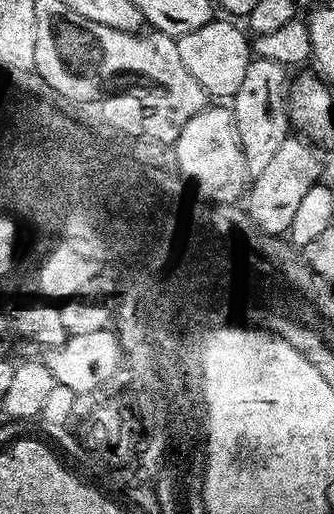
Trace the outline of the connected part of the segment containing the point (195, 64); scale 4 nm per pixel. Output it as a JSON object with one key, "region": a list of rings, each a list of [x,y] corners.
{"region":[[[217,17],[211,23],[202,25],[202,29],[194,29],[176,39],[178,53],[182,53],[182,61],[212,97],[236,95],[246,78],[247,67],[254,60],[254,53],[247,37],[234,24],[227,23],[232,21],[223,18]]]}

